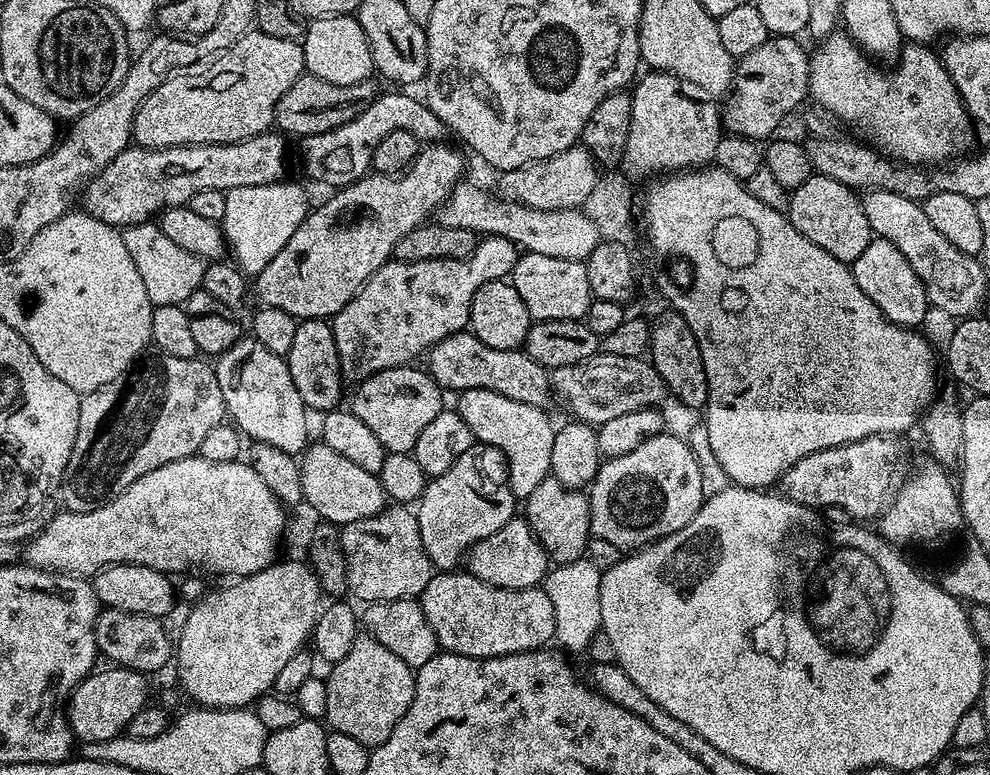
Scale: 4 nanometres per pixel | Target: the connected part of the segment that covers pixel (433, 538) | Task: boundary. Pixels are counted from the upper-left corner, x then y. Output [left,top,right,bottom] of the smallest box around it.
[414,443,518,570]

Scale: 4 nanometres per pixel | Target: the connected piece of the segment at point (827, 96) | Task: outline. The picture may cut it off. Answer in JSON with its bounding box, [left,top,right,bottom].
[808,30,973,166]

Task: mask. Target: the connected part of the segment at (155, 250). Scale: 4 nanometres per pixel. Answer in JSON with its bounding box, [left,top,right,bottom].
[121,223,205,306]

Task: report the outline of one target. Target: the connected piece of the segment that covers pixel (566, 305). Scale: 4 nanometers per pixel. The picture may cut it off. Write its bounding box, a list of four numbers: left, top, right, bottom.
[510,252,592,321]

